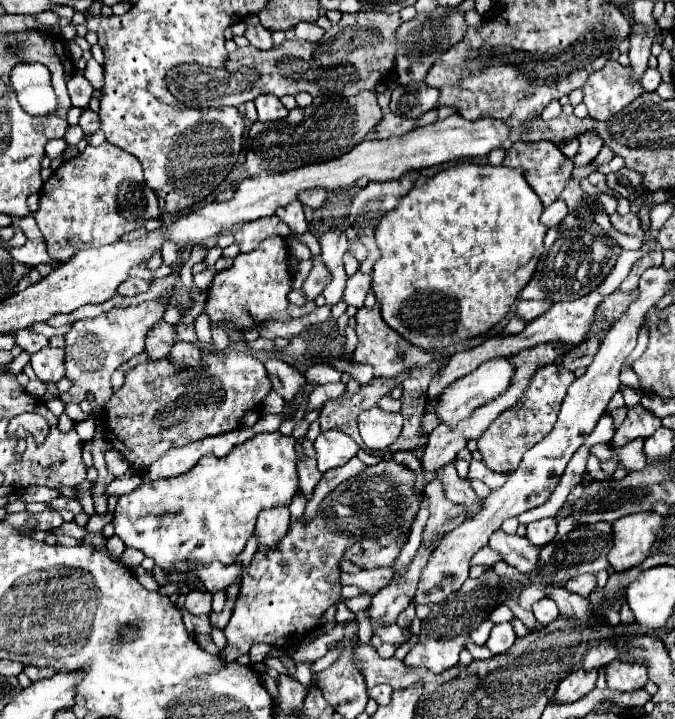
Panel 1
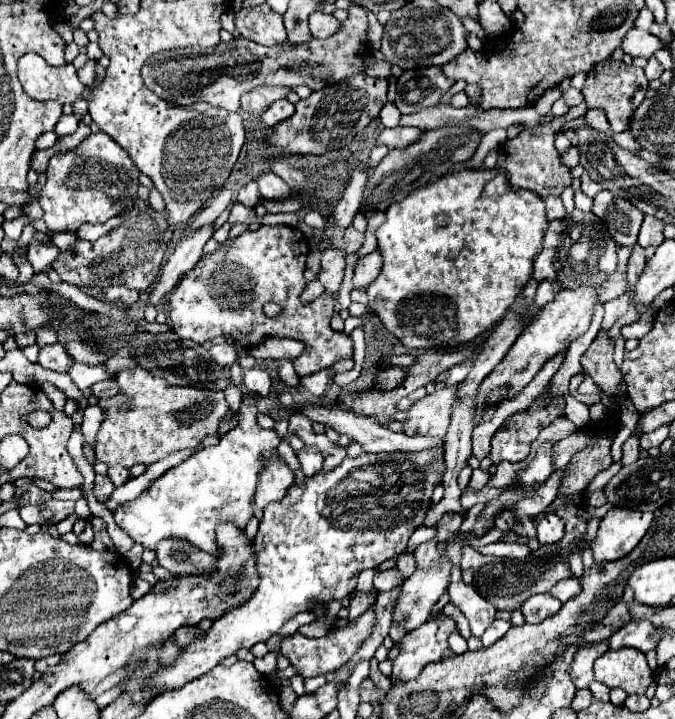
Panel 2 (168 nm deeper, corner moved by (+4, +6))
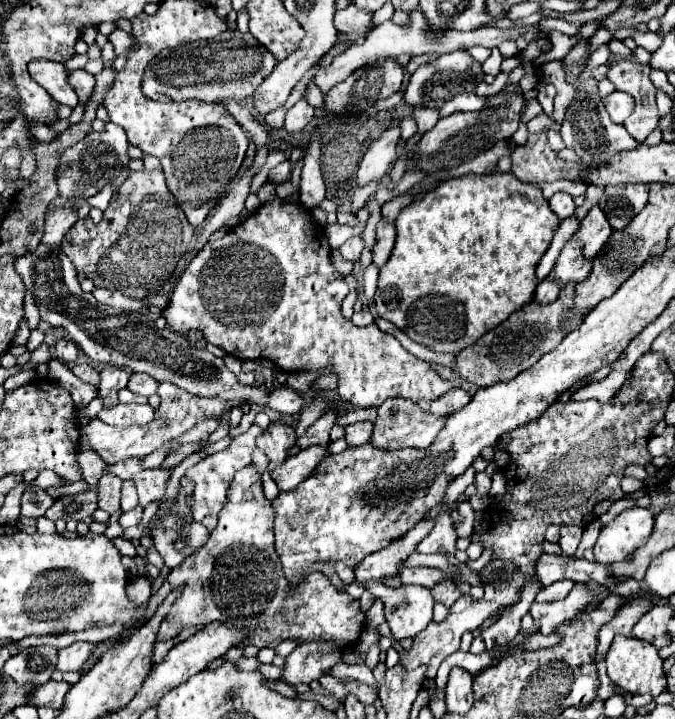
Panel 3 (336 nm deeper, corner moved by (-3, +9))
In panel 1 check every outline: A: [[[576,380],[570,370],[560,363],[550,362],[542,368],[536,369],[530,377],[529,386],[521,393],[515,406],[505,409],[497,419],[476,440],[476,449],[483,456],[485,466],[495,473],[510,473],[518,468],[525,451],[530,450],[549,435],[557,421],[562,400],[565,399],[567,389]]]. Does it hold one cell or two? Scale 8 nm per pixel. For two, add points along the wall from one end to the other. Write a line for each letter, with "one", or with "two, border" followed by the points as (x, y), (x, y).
A: one

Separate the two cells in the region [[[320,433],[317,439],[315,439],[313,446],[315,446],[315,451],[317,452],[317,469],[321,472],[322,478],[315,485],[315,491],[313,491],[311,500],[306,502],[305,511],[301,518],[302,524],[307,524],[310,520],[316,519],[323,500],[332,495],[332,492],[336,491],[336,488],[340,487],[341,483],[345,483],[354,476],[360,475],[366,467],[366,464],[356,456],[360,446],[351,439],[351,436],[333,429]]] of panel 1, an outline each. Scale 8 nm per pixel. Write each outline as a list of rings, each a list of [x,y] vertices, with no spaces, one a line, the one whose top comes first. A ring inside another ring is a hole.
[[[337,430],[320,432],[313,446],[317,452],[317,469],[321,474],[349,462],[360,450],[351,436]]]
[[[355,455],[344,465],[323,473],[321,480],[315,485],[311,500],[306,502],[305,511],[301,518],[302,524],[307,524],[310,520],[316,519],[323,500],[332,495],[332,492],[336,491],[336,488],[340,487],[341,483],[360,475],[365,470],[365,467],[366,464]]]

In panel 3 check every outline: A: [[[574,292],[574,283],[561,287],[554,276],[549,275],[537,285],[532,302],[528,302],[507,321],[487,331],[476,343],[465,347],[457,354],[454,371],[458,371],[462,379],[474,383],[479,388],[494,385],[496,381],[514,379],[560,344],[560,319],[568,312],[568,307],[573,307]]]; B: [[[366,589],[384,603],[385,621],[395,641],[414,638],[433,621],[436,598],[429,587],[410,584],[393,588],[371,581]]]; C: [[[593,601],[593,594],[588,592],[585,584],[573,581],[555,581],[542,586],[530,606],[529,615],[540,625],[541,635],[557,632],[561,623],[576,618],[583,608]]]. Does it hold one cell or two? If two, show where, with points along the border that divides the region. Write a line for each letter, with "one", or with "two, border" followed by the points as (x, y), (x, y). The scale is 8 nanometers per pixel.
A: two, border (561, 287), (555, 299), (550, 303), (540, 305), (532, 302)
B: one
C: two, border (575, 584), (561, 599), (545, 602), (534, 600)

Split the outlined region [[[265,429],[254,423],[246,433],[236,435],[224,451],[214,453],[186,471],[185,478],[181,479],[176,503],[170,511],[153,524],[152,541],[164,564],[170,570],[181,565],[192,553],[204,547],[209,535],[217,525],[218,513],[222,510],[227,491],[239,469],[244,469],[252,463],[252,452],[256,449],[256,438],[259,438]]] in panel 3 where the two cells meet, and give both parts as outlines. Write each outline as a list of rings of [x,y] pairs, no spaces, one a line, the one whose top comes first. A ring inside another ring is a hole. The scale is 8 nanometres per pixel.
[[[254,423],[246,433],[236,435],[232,438],[232,442],[224,451],[214,453],[205,459],[201,459],[198,464],[193,465],[186,471],[185,479],[191,481],[194,485],[194,492],[187,502],[192,518],[198,523],[202,523],[204,527],[207,527],[208,531],[213,531],[217,525],[218,513],[222,510],[225,498],[227,497],[227,491],[230,484],[234,479],[234,474],[239,469],[244,469],[252,463],[252,452],[256,449],[256,438],[259,438],[265,429],[258,427]]]
[[[185,478],[181,479],[176,503],[170,507],[170,511],[168,511],[168,513],[166,513],[166,515],[158,521],[158,523],[151,526],[151,539],[154,547],[158,550],[158,553],[164,560],[164,564],[166,564],[170,570],[181,565],[187,557],[192,555],[192,553],[204,547],[204,544],[208,542],[208,538],[211,533],[211,531],[208,531],[207,527],[204,527],[202,523],[198,523],[194,520],[194,518],[192,518],[187,502],[193,492],[194,485],[192,482]]]

